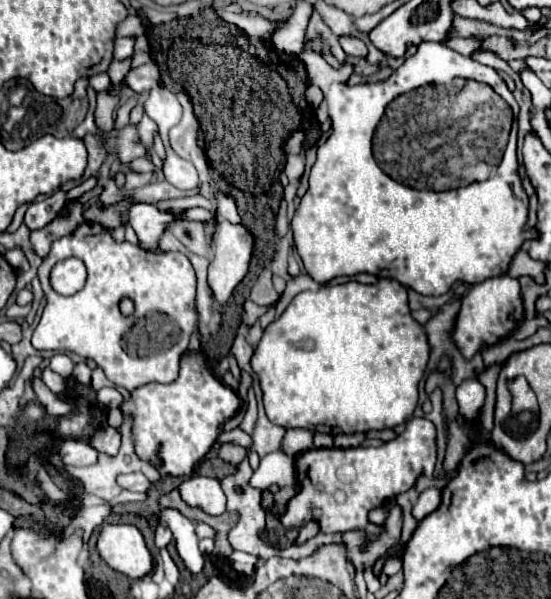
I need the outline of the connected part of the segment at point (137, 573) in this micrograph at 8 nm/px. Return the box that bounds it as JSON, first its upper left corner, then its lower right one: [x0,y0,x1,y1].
[97,525,153,579]

